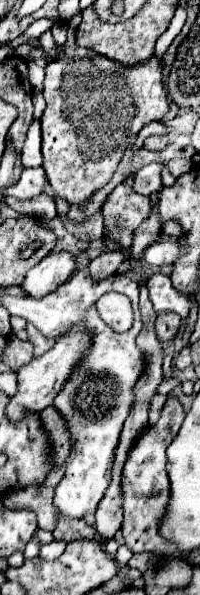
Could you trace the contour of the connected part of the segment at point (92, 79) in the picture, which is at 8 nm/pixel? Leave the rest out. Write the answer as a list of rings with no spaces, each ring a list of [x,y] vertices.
[[[68,31],[64,59],[56,59],[46,67],[44,97],[42,91],[34,93],[34,119],[40,119],[44,113],[40,119],[42,167],[58,197],[70,205],[84,207],[94,191],[112,179],[138,131],[150,121],[164,119],[170,101],[162,83],[162,65],[164,59],[152,55],[138,67],[122,67],[114,59],[78,47],[74,31]]]

